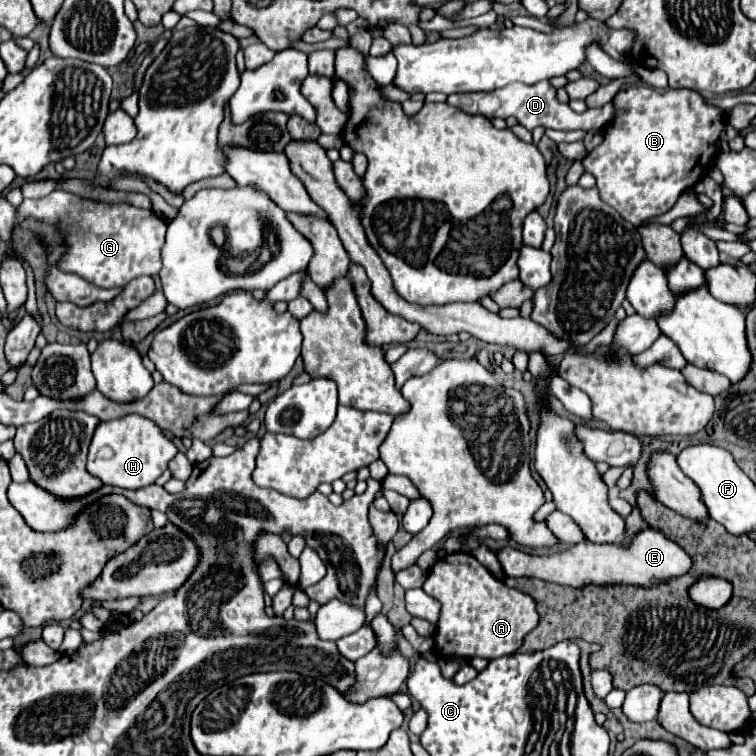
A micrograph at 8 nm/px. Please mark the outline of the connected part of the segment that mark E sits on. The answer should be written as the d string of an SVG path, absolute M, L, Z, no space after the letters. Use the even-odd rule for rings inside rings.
M645 527L641 533L633 535L629 545L597 545L581 541L561 553L549 553L549 555L533 555L507 545L495 551L495 555L507 577L537 577L543 581L571 585L571 587L585 587L589 583L591 585L627 583L627 585L653 587L671 577L685 575L691 567L691 557L679 545L675 545L673 541L669 541L657 529L651 527Z

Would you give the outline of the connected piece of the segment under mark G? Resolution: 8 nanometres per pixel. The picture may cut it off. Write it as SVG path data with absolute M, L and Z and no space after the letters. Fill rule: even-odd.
M55 189L43 199L25 199L19 207L19 215L33 215L41 221L59 223L67 245L67 253L61 257L59 267L69 273L79 273L97 287L125 287L131 279L141 275L157 275L161 269L161 247L165 243L167 223L153 211L137 209L125 203L109 205L83 201L73 193Z

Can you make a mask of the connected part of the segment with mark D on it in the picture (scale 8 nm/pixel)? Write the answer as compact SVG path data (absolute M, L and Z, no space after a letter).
M539 81L537 85L521 85L521 83L513 83L507 85L505 89L497 89L495 97L499 97L501 107L497 109L497 117L507 119L507 117L515 117L525 129L533 131L535 127L545 127L545 129L561 129L561 131L573 131L573 129L583 129L583 131L591 131L591 129L603 129L611 117L613 117L613 105L605 105L601 109L587 109L585 113L577 115L575 111L571 111L569 105L561 103L557 99L557 89L549 83L549 81Z

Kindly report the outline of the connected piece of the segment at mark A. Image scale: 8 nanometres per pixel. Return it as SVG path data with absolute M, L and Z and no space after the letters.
M469 553L443 555L429 571L423 591L441 603L433 651L445 659L497 659L513 655L521 647L523 637L539 625L535 601L527 593L507 587L503 581L495 579Z

